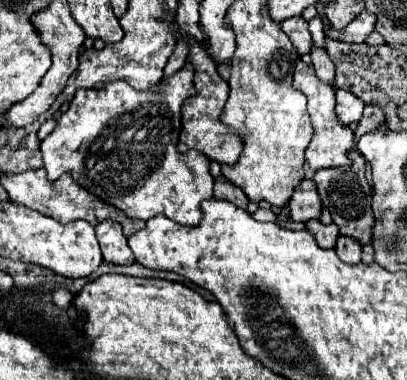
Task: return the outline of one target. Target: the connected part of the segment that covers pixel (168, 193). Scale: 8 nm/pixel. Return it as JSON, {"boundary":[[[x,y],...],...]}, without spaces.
{"boundary":[[[186,61],[174,75],[162,79],[159,91],[136,91],[124,81],[112,81],[100,89],[78,89],[54,131],[40,143],[48,179],[54,181],[62,173],[70,173],[86,191],[124,211],[132,219],[148,221],[150,217],[164,213],[180,225],[198,225],[202,219],[200,203],[212,197],[214,179],[210,175],[210,161],[198,151],[180,153],[176,149],[180,135],[180,109],[188,97],[196,95],[194,65]]]}

